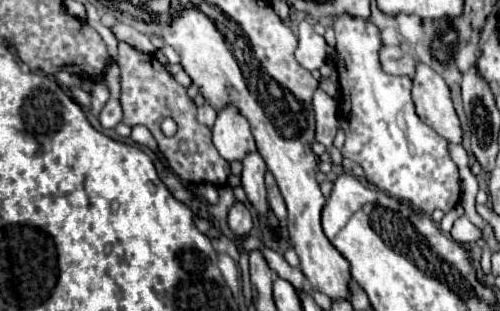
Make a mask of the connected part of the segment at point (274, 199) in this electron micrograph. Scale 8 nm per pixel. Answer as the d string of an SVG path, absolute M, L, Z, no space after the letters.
M269 171L265 173L265 185L267 185L267 201L269 201L271 209L273 209L273 213L275 213L279 219L285 219L285 217L287 217L285 201L283 201L283 197L281 197L281 193L279 193L279 187L277 187L277 183L275 183L275 177L273 177Z

